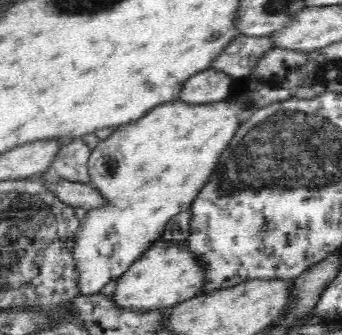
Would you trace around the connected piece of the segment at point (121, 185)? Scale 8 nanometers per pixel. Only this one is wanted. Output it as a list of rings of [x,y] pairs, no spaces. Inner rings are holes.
[[[230,97],[209,104],[186,104],[172,100],[154,107],[140,119],[121,125],[105,140],[100,140],[89,156],[91,185],[98,189],[105,204],[87,210],[73,235],[71,259],[74,259],[75,285],[82,296],[100,293],[104,285],[118,279],[151,246],[162,238],[172,217],[190,207],[198,196],[242,122],[243,103]]]

